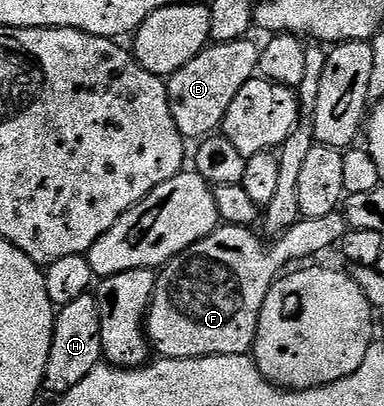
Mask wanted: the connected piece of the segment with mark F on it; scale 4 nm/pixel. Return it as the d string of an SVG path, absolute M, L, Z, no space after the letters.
M339 211L321 215L321 219L299 219L296 222L296 225L289 226L276 241L271 241L268 245L263 245L262 239L254 233L254 228L223 223L208 237L162 266L155 278L155 294L151 297L151 308L147 311L145 322L150 348L154 352L156 349L159 352L156 354L163 359L225 355L242 357L250 354L255 344L261 307L280 274L296 263L306 262L303 261L306 257L315 257L326 249L334 250L349 228Z

